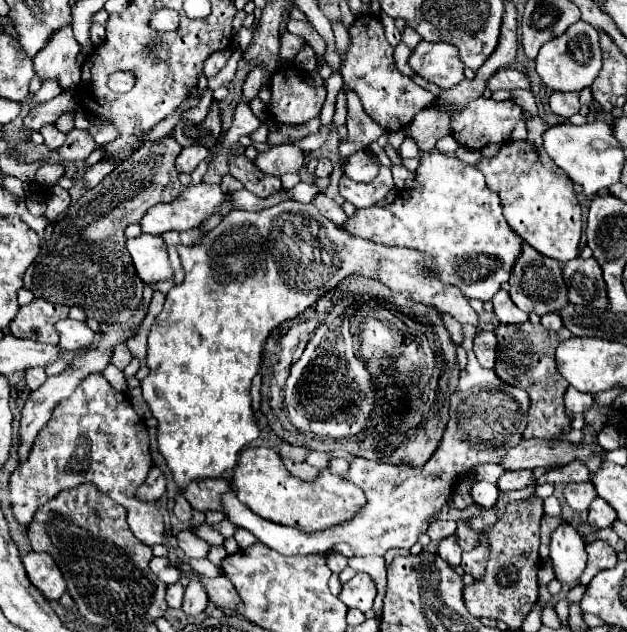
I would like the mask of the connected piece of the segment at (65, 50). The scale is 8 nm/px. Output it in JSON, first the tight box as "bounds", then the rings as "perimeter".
{"bounds":[33,25,81,89],"perimeter":[[[67,25],[65,29],[57,29],[49,39],[49,45],[33,57],[35,71],[47,79],[57,79],[63,89],[75,87],[81,79],[81,69],[75,65],[75,57],[79,53],[79,43],[73,37],[73,27]]]}

